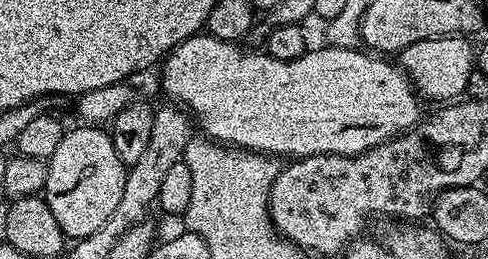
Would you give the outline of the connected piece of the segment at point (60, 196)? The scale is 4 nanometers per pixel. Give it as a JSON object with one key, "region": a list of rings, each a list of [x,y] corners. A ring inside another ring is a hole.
{"region":[[[78,126],[63,131],[60,146],[56,146],[56,154],[52,154],[48,161],[48,182],[44,189],[44,198],[56,217],[63,237],[81,238],[100,230],[120,203],[120,194],[124,191],[127,165],[122,163],[120,154],[116,154],[116,146],[112,142],[109,131],[102,126]]]}

